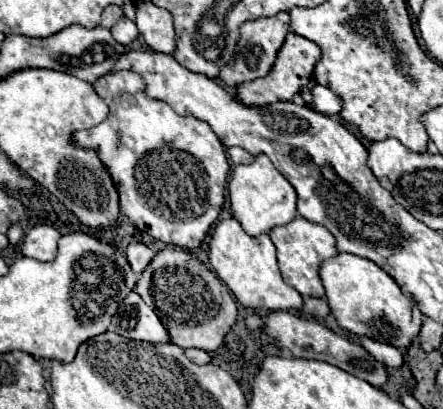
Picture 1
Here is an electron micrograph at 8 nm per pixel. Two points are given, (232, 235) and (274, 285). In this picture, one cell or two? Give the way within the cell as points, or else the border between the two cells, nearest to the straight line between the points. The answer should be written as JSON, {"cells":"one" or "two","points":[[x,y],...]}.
{"cells":"one","points":[[237,250]]}

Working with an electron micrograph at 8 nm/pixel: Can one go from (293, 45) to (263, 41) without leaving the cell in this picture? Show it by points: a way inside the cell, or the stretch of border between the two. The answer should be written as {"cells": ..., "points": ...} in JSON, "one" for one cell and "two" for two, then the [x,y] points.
{"cells":"two","points":[[235,88],[240,84],[268,76],[270,70],[274,67],[274,62],[280,48],[282,48],[282,44],[284,44],[286,36],[291,31]]}

